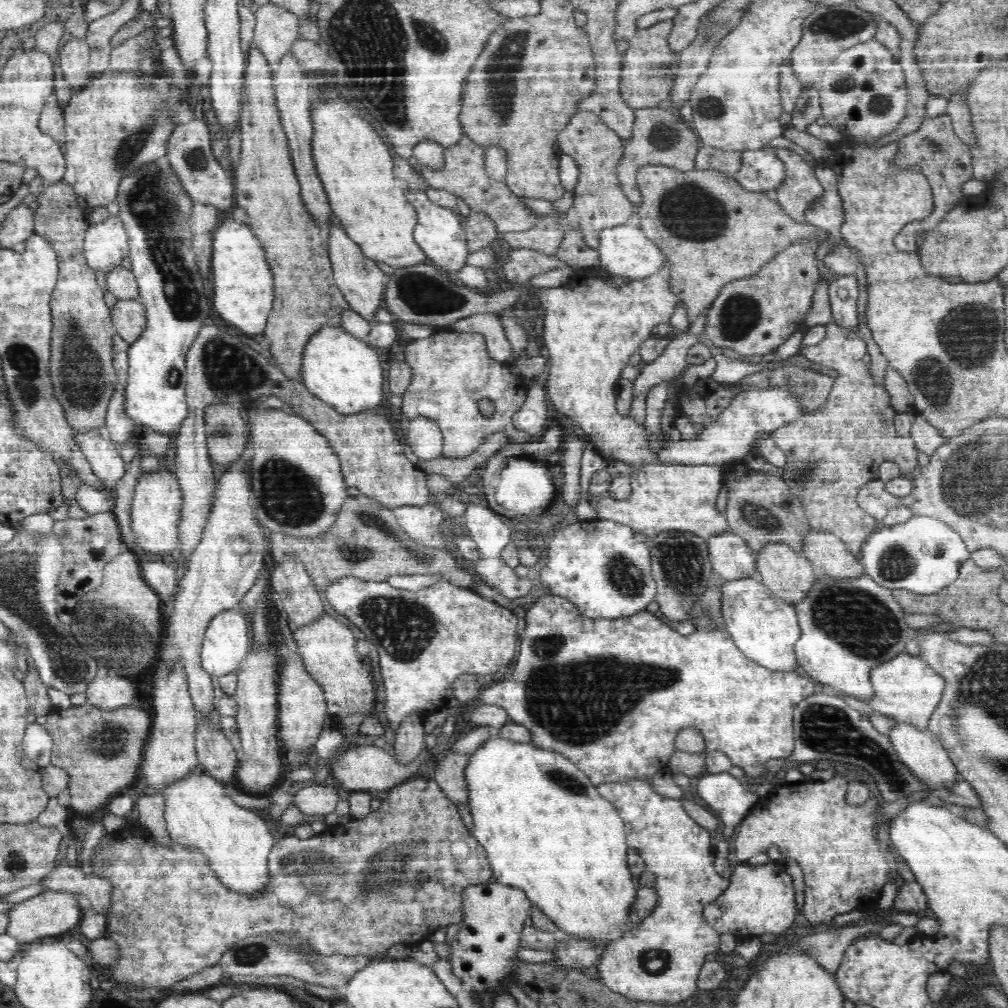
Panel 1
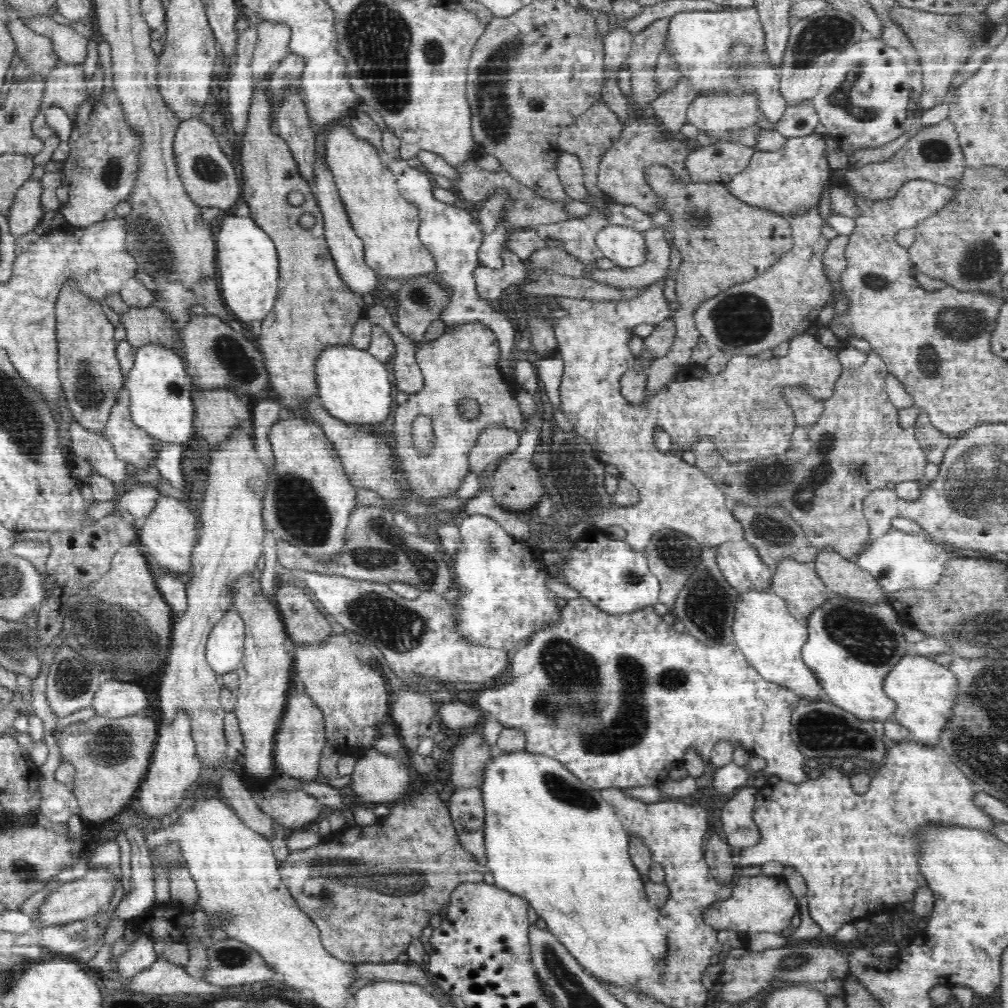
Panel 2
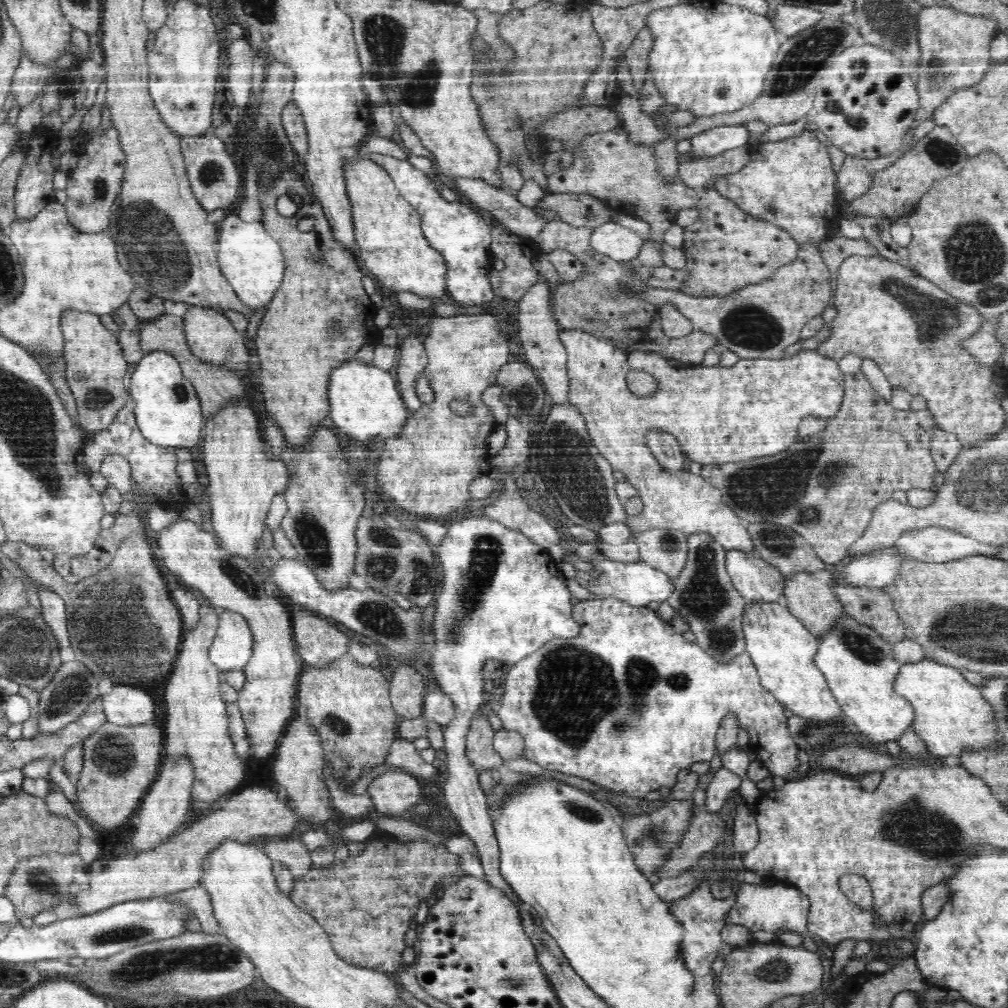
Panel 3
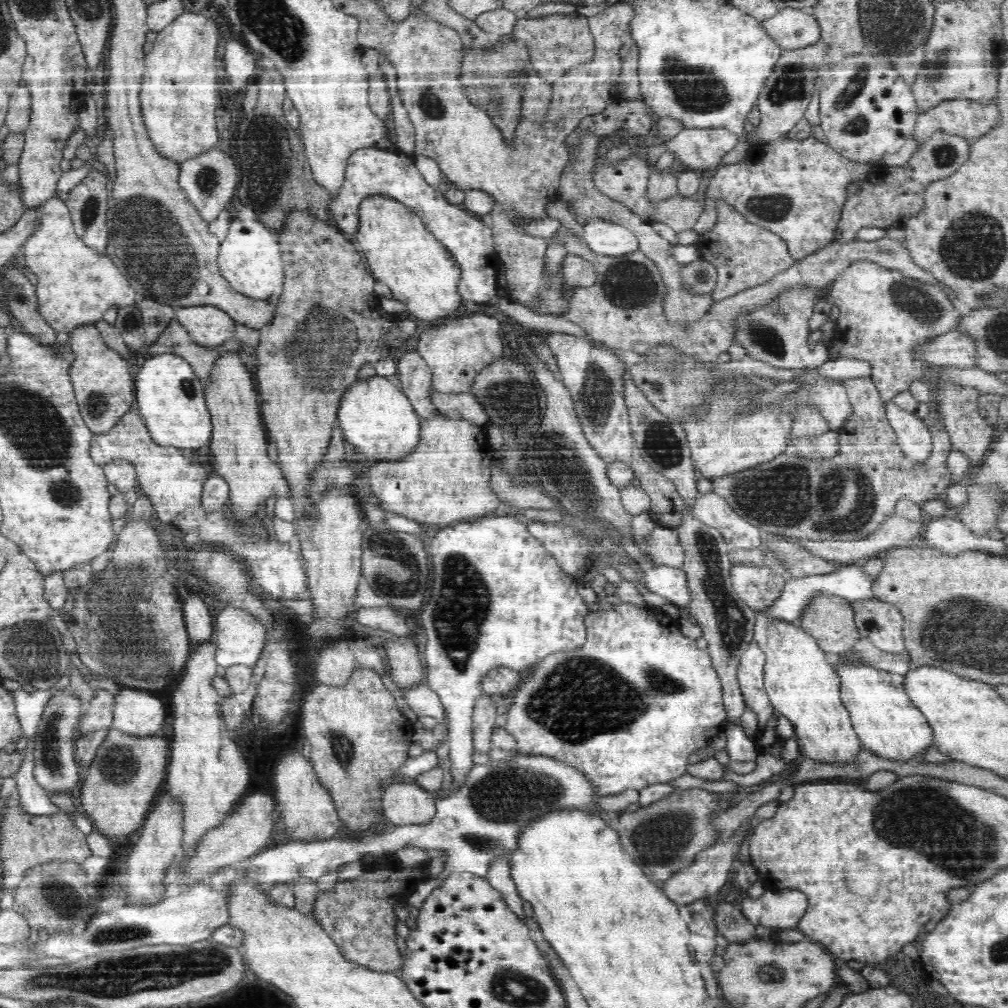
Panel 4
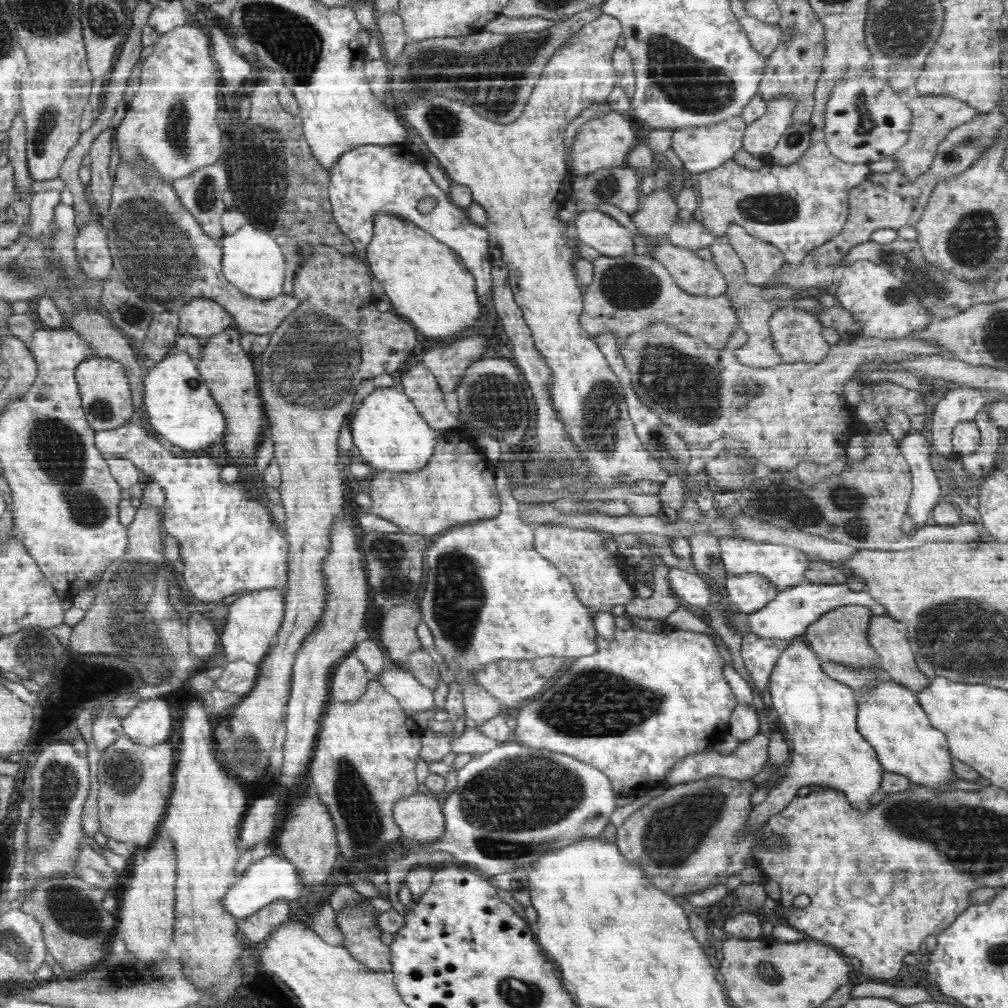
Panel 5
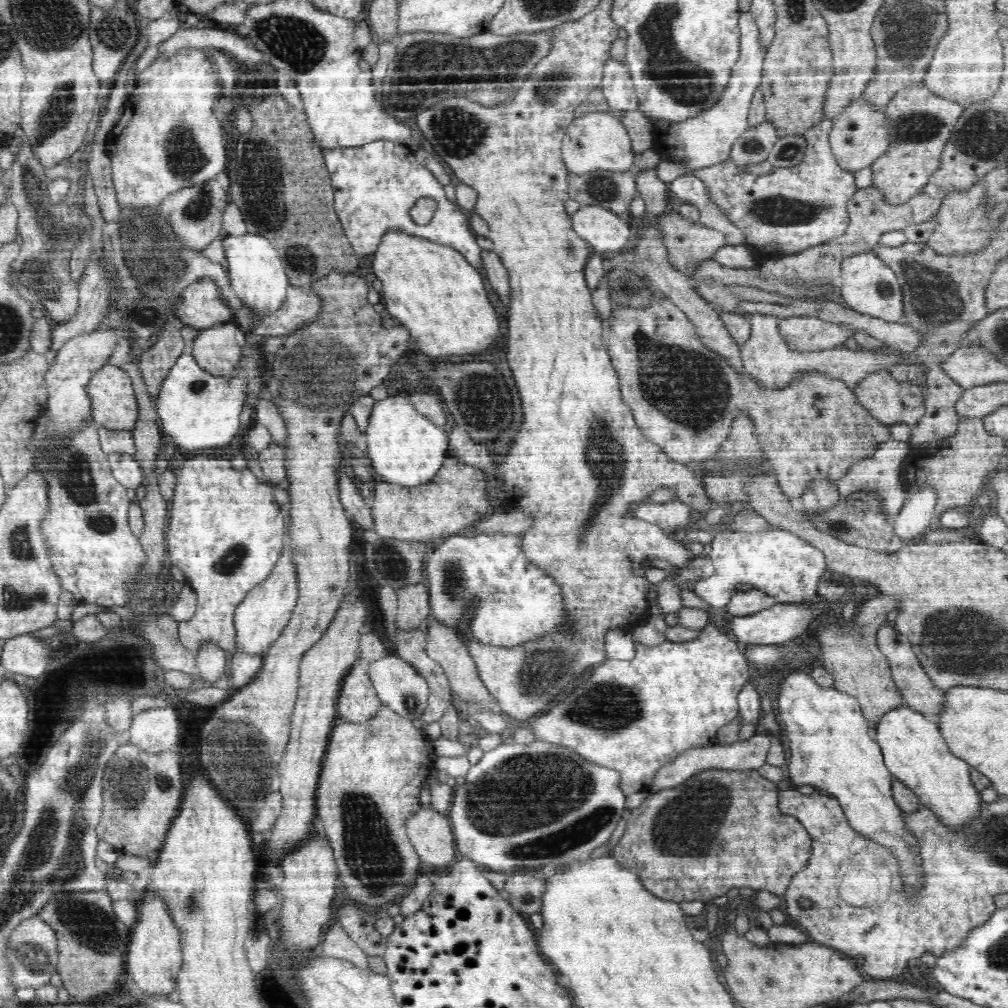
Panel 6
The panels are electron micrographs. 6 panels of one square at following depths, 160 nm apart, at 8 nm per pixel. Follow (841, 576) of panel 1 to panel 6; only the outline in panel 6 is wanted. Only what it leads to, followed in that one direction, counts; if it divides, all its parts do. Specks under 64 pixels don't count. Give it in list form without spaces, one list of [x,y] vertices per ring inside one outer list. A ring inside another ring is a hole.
[[[886,623],[877,630],[876,640],[877,646],[887,658],[893,681],[896,683],[897,689],[901,691],[906,705],[914,712],[922,713],[922,716],[926,716],[926,718],[934,719],[944,713],[946,710],[945,691],[934,686],[933,681],[917,659],[917,655],[914,654],[913,646],[908,642],[908,638],[898,632],[894,625],[890,626]]]

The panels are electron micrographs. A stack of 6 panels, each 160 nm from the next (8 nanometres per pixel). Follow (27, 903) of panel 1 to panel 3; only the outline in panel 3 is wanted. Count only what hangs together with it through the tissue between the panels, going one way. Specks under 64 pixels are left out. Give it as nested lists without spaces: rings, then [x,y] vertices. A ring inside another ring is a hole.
[[[246,788],[240,794],[233,795],[223,804],[222,808],[216,807],[212,814],[207,814],[204,818],[195,819],[187,823],[186,830],[180,834],[170,838],[168,842],[164,842],[158,848],[140,854],[138,857],[120,857],[118,860],[112,860],[100,872],[92,872],[90,874],[90,886],[88,888],[79,888],[79,901],[73,902],[74,907],[79,910],[80,914],[86,915],[96,913],[110,908],[115,904],[136,900],[150,899],[154,896],[163,897],[172,894],[172,892],[180,892],[180,890],[188,890],[197,886],[201,882],[201,876],[204,870],[204,862],[210,858],[210,854],[214,850],[218,850],[226,841],[236,841],[238,844],[258,844],[262,840],[268,840],[274,836],[288,834],[296,828],[298,817],[294,817],[294,813],[287,808],[286,802],[278,797],[276,792],[272,792],[270,788]]]

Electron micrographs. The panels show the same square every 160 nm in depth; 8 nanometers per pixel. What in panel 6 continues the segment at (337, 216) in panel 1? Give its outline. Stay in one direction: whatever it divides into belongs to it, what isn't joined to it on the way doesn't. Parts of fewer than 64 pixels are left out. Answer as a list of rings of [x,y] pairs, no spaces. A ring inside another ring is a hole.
[[[388,232],[373,252],[372,272],[382,281],[386,310],[418,342],[428,356],[464,356],[482,352],[496,340],[498,314],[488,302],[484,278],[450,245],[439,245],[422,237]]]

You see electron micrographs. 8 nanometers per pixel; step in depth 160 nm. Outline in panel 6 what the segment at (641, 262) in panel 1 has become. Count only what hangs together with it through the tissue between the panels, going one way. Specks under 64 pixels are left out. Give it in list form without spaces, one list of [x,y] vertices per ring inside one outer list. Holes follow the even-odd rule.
[[[583,205],[571,221],[578,236],[603,255],[625,250],[635,236],[631,223],[602,206]]]

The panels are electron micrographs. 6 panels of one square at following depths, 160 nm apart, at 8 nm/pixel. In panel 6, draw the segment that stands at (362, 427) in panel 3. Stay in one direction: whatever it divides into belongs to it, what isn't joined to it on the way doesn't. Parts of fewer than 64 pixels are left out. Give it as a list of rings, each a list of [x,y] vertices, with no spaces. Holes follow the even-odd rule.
[[[404,393],[374,403],[368,428],[363,432],[363,448],[371,467],[385,483],[416,489],[429,485],[442,468],[448,454],[448,434],[430,419],[420,414]]]

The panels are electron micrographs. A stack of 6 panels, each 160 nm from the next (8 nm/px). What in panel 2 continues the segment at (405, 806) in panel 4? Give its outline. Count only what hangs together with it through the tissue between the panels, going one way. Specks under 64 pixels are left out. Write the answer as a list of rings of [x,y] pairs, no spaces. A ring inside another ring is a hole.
[[[370,748],[357,756],[349,786],[369,805],[402,800],[410,786],[409,768],[399,759]]]

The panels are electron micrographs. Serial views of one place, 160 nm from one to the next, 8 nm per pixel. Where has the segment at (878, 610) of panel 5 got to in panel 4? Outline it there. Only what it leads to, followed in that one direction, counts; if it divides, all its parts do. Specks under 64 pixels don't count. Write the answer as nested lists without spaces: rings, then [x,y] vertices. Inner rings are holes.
[[[843,565],[839,570],[830,574],[808,575],[802,578],[786,579],[786,584],[782,588],[782,594],[778,600],[764,610],[764,615],[772,621],[782,621],[786,625],[796,625],[805,616],[808,606],[812,604],[814,598],[827,594],[827,596],[842,597],[847,601],[866,601],[874,600],[874,591],[872,588],[874,580],[866,572],[862,571],[862,567],[854,565]]]

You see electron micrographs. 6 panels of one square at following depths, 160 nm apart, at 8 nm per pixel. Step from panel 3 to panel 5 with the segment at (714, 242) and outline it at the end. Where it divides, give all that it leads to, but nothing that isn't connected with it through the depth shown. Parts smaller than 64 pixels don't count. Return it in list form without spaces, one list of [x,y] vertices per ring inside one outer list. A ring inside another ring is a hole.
[[[730,225],[725,236],[744,265],[744,279],[748,285],[766,286],[786,262],[782,252],[774,245],[755,240],[740,225]]]

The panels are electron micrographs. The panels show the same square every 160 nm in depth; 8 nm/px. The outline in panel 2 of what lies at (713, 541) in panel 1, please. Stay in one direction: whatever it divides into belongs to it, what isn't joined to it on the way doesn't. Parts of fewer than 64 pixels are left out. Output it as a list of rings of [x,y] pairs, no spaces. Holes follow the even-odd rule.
[[[726,542],[716,548],[716,562],[728,584],[738,592],[770,590],[773,571],[747,542]]]

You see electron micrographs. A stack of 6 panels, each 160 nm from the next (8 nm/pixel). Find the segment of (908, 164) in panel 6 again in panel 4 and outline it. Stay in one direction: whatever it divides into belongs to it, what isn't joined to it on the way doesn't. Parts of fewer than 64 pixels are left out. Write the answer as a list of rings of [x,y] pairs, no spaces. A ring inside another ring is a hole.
[[[994,97],[990,104],[982,104],[982,101],[971,101],[970,99],[945,100],[930,110],[919,112],[913,138],[916,145],[921,147],[930,136],[943,131],[950,135],[965,136],[970,144],[976,143],[994,128],[998,123],[998,116],[997,97]]]

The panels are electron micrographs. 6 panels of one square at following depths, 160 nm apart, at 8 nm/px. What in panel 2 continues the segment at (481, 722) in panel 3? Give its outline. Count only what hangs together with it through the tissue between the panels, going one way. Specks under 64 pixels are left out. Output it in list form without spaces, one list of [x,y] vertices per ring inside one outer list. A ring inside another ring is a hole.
[[[477,730],[453,748],[452,762],[450,762],[450,784],[454,788],[481,786],[484,769],[494,755],[497,755],[497,750],[487,745],[482,740],[481,734],[482,731]]]

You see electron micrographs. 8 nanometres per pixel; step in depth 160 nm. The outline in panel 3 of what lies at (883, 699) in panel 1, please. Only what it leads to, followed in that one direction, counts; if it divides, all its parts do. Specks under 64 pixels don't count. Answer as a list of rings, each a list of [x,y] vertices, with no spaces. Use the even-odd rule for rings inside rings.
[[[930,659],[903,664],[893,686],[897,693],[913,706],[916,722],[912,726],[912,732],[916,733],[926,743],[929,757],[958,757],[966,754],[966,752],[974,752],[974,750],[984,747],[986,749],[997,749],[999,734],[995,732],[996,724],[994,724],[992,708],[984,700],[980,687],[967,681],[958,669]]]

